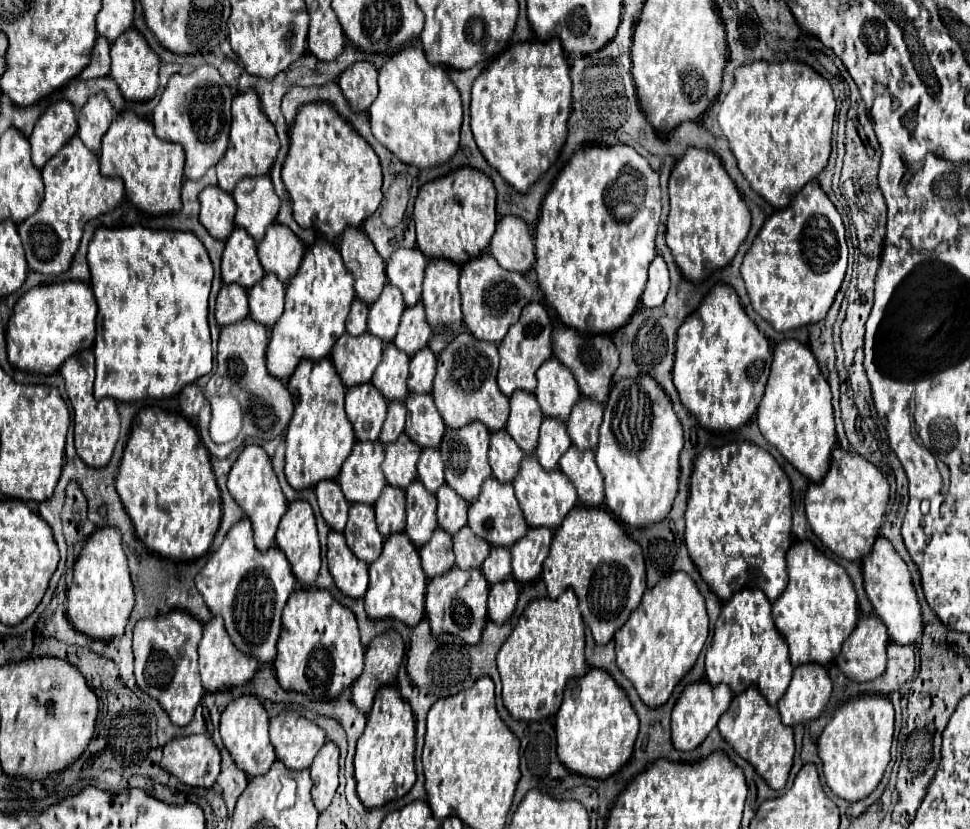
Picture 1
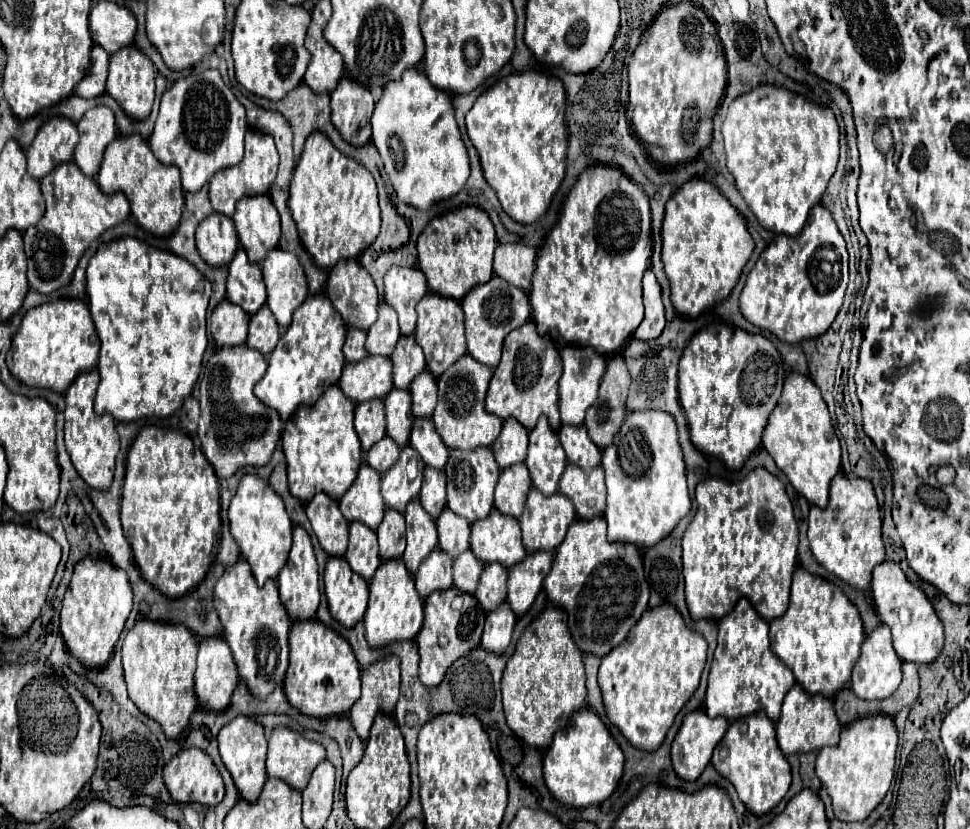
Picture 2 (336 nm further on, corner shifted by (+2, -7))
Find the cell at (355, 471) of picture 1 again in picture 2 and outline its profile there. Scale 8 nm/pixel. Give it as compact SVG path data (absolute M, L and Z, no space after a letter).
M361 464L353 486L339 500L341 514L347 522L363 522L375 530L385 514L385 502L379 492L381 476L367 464Z

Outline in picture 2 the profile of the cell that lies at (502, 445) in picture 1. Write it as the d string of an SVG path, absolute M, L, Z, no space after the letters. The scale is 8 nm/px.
M515 464L499 474L495 488L495 508L501 514L519 518L525 508L527 494L531 490L531 478L525 464Z

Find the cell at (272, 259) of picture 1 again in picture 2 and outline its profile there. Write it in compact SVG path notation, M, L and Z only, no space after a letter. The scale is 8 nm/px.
M275 248L261 262L261 272L267 286L269 310L279 326L289 326L293 312L309 296L307 278L297 256L293 256L293 252Z

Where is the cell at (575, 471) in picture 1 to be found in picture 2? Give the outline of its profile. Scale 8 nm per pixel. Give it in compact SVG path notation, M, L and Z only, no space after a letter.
M567 464L559 480L559 492L567 496L579 514L579 518L601 516L605 510L605 480L601 466L583 470L575 464Z

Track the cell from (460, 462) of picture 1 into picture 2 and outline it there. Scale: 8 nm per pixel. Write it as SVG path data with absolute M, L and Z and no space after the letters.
M477 448L473 452L451 450L445 474L447 474L447 508L451 508L457 516L469 520L469 524L489 516L489 512L493 510L493 490L499 478L499 466L493 460L491 448Z

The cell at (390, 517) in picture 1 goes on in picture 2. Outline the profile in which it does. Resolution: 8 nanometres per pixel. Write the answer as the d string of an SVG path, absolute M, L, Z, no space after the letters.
M387 510L383 522L375 530L379 536L379 554L383 560L401 558L405 550L405 518L397 510Z

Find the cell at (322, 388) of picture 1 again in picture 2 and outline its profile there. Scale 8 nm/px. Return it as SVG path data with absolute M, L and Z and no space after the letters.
M331 386L313 408L301 406L287 422L283 432L283 452L287 458L289 492L303 504L317 492L325 492L329 498L339 500L357 478L363 458L359 436L353 426L353 410L353 400L349 400L339 386Z

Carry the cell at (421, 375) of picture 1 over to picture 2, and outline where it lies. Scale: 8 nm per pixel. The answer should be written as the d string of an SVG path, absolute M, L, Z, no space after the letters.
M421 372L417 380L413 380L409 388L413 396L413 414L417 418L431 418L437 404L437 380L431 372Z

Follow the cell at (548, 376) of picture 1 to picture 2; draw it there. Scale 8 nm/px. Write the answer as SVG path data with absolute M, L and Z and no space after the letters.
M565 346L561 350L561 358L563 358L563 376L559 380L561 422L563 424L583 424L585 412L597 400L597 392L599 392L601 378L605 374L607 360L605 356L597 356L593 348L581 348L581 346Z

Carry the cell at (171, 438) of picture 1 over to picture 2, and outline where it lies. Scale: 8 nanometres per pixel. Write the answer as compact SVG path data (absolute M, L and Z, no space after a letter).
M147 426L139 432L127 454L121 524L143 578L167 598L185 596L185 592L193 590L207 576L213 564L211 556L215 554L215 546L221 538L219 480L213 466L205 460L201 448L189 434L179 430L161 430L157 426Z

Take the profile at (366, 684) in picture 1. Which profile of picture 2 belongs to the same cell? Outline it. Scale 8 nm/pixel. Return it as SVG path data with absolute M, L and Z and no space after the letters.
M387 656L363 670L361 698L353 704L349 720L355 732L365 742L373 726L373 718L381 714L391 714L399 698L399 660L397 656Z

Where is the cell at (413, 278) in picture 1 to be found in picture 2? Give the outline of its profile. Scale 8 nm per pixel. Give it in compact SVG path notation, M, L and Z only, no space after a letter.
M399 266L385 274L385 302L399 314L401 336L411 336L415 332L415 306L427 290L425 274L417 266Z

